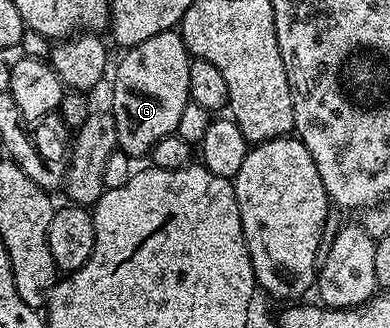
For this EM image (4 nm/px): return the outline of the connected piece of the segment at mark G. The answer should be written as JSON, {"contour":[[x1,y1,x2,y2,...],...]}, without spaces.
{"contour":[[178,30,152,34,152,38,144,38,144,42,125,49,121,55,122,61,114,68,115,97,110,110,116,122,118,147,131,158,145,157,156,142,178,131,180,114,191,103,188,70,192,57]]}

